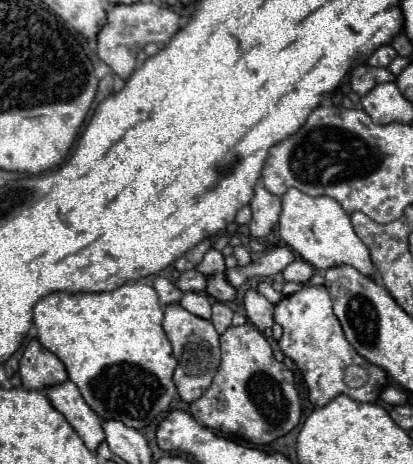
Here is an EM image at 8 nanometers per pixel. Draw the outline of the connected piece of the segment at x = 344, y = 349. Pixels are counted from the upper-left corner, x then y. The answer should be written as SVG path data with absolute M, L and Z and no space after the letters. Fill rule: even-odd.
M304 284L302 290L294 292L292 296L284 296L274 308L274 322L278 322L284 330L282 338L278 340L278 346L288 358L296 362L308 386L308 400L314 406L324 406L328 404L328 400L340 394L346 394L358 402L376 402L380 398L380 392L388 386L388 374L382 368L370 364L366 358L362 358L346 340L342 326L332 312L332 300L324 286ZM350 364L358 364L370 372L370 378L362 388L352 390L344 384L342 376Z

